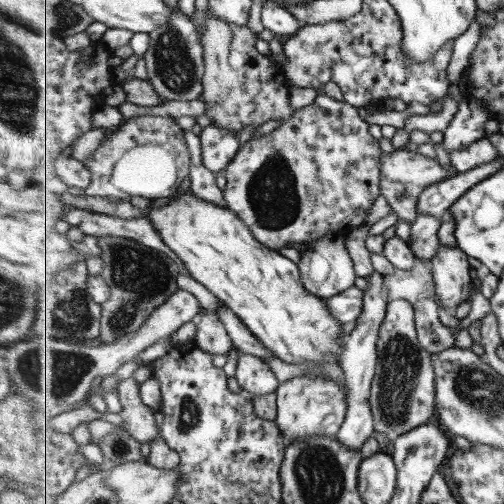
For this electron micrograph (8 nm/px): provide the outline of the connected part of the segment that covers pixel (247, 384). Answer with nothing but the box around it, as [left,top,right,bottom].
[235,349,280,396]

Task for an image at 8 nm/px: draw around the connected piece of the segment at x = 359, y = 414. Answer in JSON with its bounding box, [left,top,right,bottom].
[335,271,389,449]

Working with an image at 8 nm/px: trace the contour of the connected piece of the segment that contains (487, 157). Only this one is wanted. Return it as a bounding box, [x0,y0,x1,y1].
[449,137,503,173]

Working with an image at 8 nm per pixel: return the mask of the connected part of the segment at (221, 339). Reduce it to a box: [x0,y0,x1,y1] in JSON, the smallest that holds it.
[195,311,235,354]

